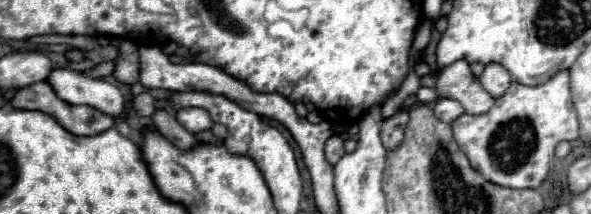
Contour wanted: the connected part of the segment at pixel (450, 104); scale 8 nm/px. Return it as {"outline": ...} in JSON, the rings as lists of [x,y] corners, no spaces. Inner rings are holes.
{"outline":[[[438,98],[436,106],[434,106],[434,114],[436,114],[436,118],[440,118],[442,122],[454,122],[458,116],[464,114],[464,110],[462,110],[462,106],[460,106],[456,100],[452,100],[452,98]]]}

